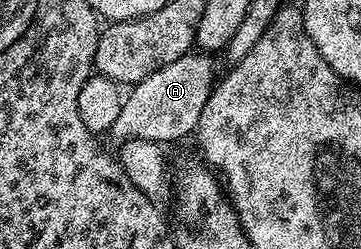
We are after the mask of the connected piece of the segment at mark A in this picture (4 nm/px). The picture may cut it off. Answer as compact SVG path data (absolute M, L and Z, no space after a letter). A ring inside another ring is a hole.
M191 51L175 59L175 63L167 63L167 67L159 67L159 71L147 75L147 79L132 86L124 94L119 119L115 119L111 130L114 142L147 139L166 143L196 132L199 117L215 84L213 60L212 56L204 52Z

